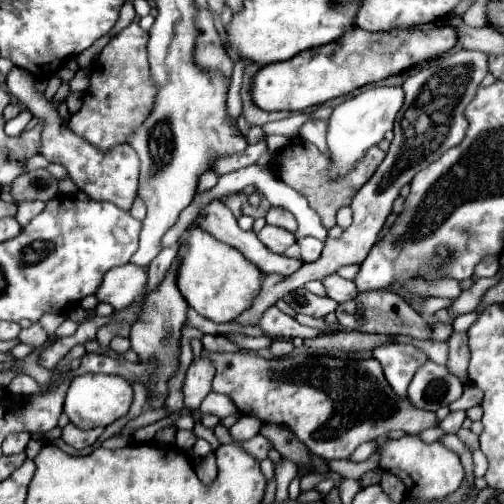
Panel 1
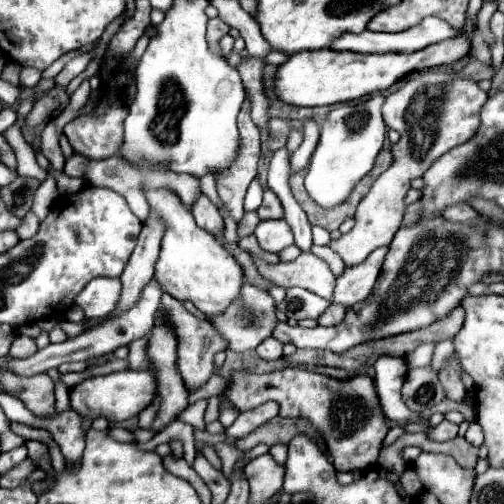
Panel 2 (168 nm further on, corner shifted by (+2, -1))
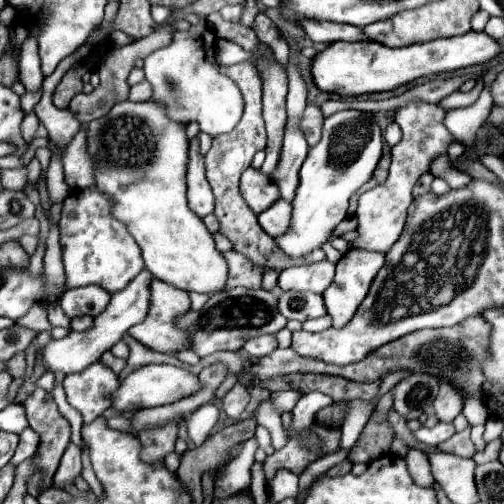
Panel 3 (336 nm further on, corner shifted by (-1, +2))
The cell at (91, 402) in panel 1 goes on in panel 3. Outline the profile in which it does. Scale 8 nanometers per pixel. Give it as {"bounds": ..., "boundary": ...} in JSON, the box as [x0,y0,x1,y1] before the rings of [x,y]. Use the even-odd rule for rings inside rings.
{"bounds":[111,366,201,412],"boundary":[[[143,366],[135,372],[131,372],[125,380],[121,380],[119,390],[115,396],[111,396],[113,408],[119,412],[137,412],[141,408],[153,408],[153,406],[163,406],[163,404],[173,404],[185,396],[191,396],[201,390],[201,380],[177,366]]]}

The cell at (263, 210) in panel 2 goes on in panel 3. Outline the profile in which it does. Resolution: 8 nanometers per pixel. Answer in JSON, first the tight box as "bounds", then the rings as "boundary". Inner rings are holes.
{"bounds":[239,166,279,214],"boundary":[[[249,166],[243,176],[241,176],[241,184],[239,184],[241,196],[245,198],[247,206],[259,214],[265,208],[269,208],[269,202],[275,202],[279,198],[279,188],[273,182],[273,178],[261,174],[259,170],[255,170],[253,166]]]}

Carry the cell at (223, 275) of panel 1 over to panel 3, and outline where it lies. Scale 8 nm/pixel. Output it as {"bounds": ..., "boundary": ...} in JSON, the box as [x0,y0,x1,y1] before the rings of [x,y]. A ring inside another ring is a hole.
{"bounds":[87,102,227,294],"boundary":[[[119,102],[109,110],[109,114],[87,124],[87,152],[95,162],[95,188],[111,196],[111,214],[127,226],[129,234],[139,244],[145,268],[155,278],[167,280],[167,284],[175,284],[185,292],[213,294],[225,288],[227,262],[223,262],[223,256],[215,248],[213,236],[205,228],[203,220],[187,208],[185,174],[189,162],[189,138],[185,128],[185,124],[173,122],[165,116],[161,102]]]}

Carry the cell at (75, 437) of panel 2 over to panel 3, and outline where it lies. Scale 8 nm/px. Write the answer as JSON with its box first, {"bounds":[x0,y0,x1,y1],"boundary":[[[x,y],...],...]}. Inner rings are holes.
{"bounds":[53,444,83,488],"boundary":[[[69,444],[67,452],[61,458],[59,470],[53,476],[53,486],[55,488],[63,488],[67,484],[73,484],[75,478],[81,474],[83,466],[81,466],[81,450],[75,444]]]}

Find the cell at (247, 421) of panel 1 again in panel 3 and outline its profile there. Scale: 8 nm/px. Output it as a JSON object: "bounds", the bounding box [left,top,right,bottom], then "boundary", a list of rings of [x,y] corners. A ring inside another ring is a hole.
{"bounds":[271,390,303,412],"boundary":[[[287,390],[287,392],[277,392],[277,394],[271,394],[273,396],[273,402],[275,402],[275,408],[279,412],[291,412],[295,408],[295,404],[299,402],[299,398],[303,396],[303,392],[299,390]]]}

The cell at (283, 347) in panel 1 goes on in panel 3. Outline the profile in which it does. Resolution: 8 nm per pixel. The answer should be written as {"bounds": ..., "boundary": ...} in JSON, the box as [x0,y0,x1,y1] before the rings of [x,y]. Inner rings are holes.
{"bounds":[241,334,277,358],"boundary":[[[267,334],[267,336],[257,336],[257,338],[247,340],[241,350],[245,350],[253,358],[261,358],[261,356],[267,356],[269,352],[273,352],[275,348],[277,348],[275,336],[273,334]]]}

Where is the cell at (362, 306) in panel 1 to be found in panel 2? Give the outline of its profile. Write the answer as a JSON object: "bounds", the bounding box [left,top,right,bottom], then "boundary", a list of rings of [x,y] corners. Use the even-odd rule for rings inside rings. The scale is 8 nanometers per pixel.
{"bounds":[318,303,350,327],"boundary":[[[332,303],[328,307],[328,311],[324,311],[324,315],[320,315],[318,323],[324,325],[324,327],[332,327],[332,325],[338,325],[344,321],[344,315],[350,307],[344,307],[344,305],[338,305],[338,303]]]}

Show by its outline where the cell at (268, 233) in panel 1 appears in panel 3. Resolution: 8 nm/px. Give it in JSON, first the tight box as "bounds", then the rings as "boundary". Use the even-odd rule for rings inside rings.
{"bounds":[259,198,291,238],"boundary":[[[283,198],[275,200],[265,212],[259,214],[259,224],[271,238],[281,236],[289,228],[289,222],[291,222],[291,204]]]}

